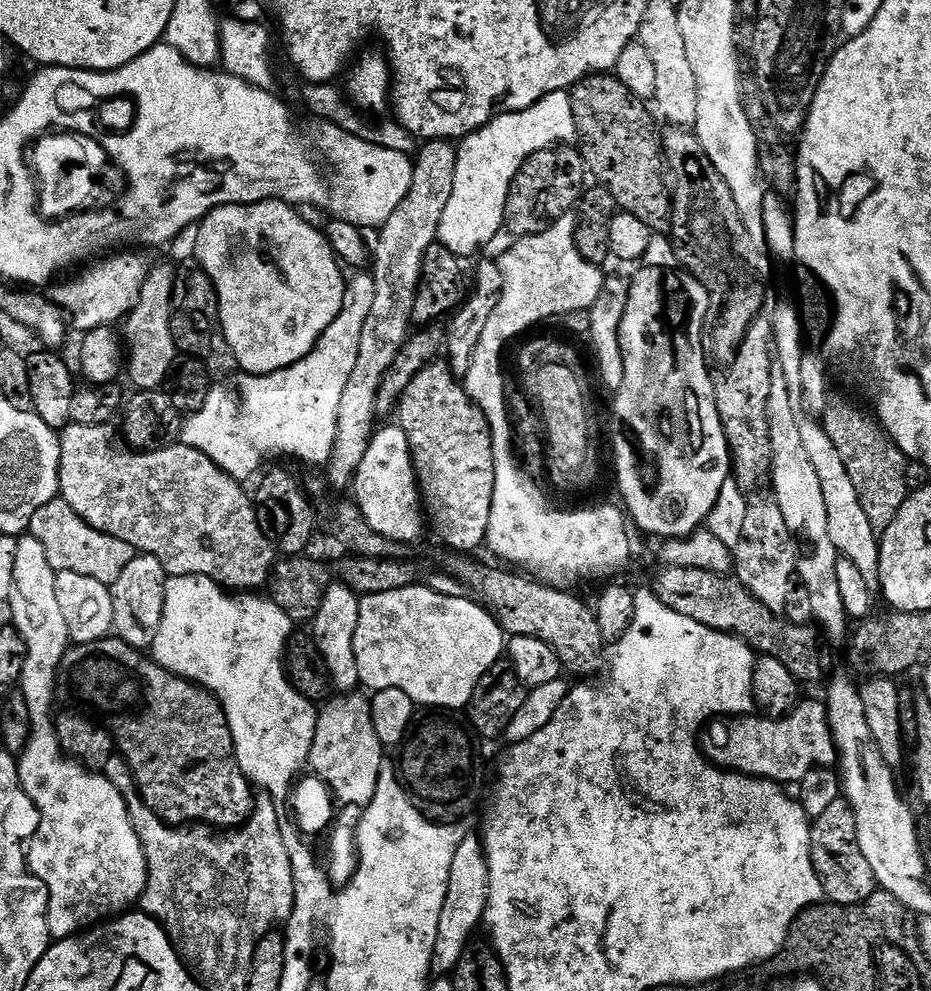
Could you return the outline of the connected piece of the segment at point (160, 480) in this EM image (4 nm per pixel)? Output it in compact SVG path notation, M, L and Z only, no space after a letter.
M71 423L67 428L59 433L60 437L60 490L59 495L90 525L97 528L99 532L105 532L107 536L118 538L136 549L137 553L153 556L162 562L162 566L167 570L169 576L205 576L225 590L235 590L240 594L252 594L262 589L269 583L272 576L272 569L278 561L278 548L272 540L268 541L268 536L264 533L264 528L260 525L260 520L256 517L258 511L253 497L244 493L245 485L227 476L224 471L206 454L202 454L196 448L187 448L182 442L177 442L171 448L157 448L155 450L133 450L128 447L123 439L118 438L110 431L109 425L82 426Z

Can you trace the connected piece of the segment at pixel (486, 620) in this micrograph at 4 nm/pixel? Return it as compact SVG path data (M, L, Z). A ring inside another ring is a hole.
M422 585L374 593L360 599L358 627L352 639L353 667L366 687L379 692L371 699L372 721L380 743L385 746L404 742L414 722L414 702L434 706L436 710L465 709L477 686L506 652L506 633L484 605L469 597L442 594Z

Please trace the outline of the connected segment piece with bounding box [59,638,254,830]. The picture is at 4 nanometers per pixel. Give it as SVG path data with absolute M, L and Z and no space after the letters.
M119 638L77 644L64 653L59 668L59 683L63 687L65 684L78 699L93 704L98 711L116 716L110 723L115 747L132 767L136 791L165 824L211 826L216 830L236 830L246 825L253 812L254 788L236 763L231 730L223 706L208 689L190 680L181 680L151 659L143 660L140 656L143 655L137 649Z

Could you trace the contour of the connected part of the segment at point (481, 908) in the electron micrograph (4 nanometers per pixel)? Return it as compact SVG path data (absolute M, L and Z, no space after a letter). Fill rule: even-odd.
M471 834L465 835L454 854L454 866L450 866L450 886L446 890L446 902L442 902L442 918L438 918L438 938L432 955L432 972L448 974L455 969L462 954L468 951L472 931L481 927L488 905L488 858L483 843Z

